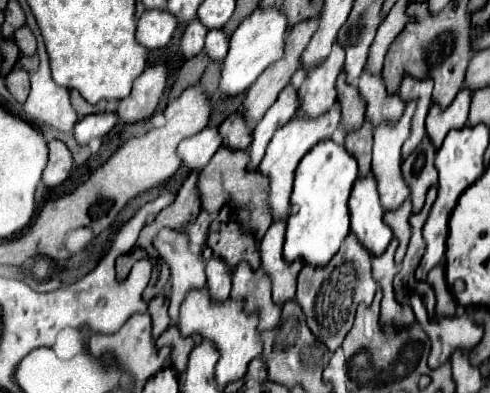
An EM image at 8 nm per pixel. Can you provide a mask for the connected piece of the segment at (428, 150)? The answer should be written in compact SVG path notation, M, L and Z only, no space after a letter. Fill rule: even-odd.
M423 139L421 145L401 165L401 175L405 177L405 185L409 185L413 213L421 211L427 189L437 183L437 171L433 169L433 161L435 149L429 139Z

